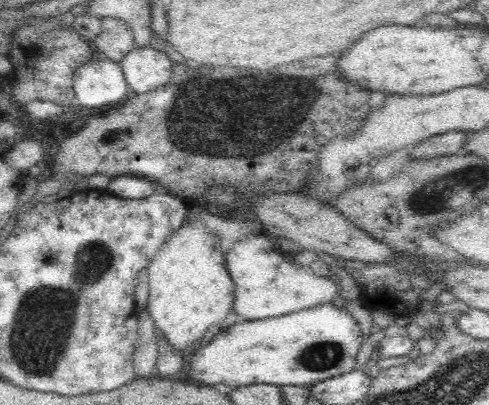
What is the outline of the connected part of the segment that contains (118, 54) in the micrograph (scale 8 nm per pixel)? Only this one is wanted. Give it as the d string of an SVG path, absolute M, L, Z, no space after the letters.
M101 18L101 31L92 42L103 58L119 63L136 46L130 27L123 20Z

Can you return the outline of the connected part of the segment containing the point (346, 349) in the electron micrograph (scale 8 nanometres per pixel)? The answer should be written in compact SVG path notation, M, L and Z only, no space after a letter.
M328 302L328 304L322 303L320 306L316 306L316 308L308 308L308 310L300 310L300 312L292 312L292 314L266 318L266 320L252 320L252 322L241 321L238 324L228 326L228 328L224 328L224 330L220 331L217 335L214 335L208 344L203 347L197 347L191 355L186 357L186 360L190 360L190 364L188 364L188 362L186 362L186 364L190 366L190 376L192 376L194 380L198 380L198 382L193 383L198 385L214 385L214 387L217 388L220 387L218 384L228 382L229 388L245 387L260 383L276 386L292 385L309 387L310 385L322 382L322 380L329 379L330 377L350 373L352 370L355 370L357 368L356 356L358 356L358 350L360 350L364 338L365 336L362 334L362 331L360 331L358 322L350 315L350 312L346 309L338 309L333 302Z

